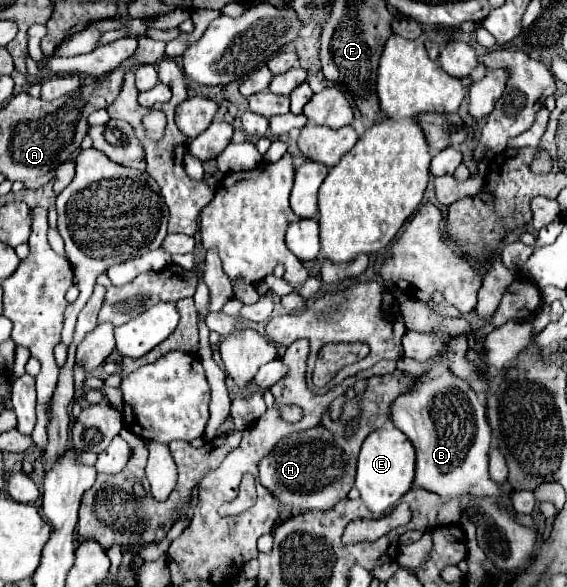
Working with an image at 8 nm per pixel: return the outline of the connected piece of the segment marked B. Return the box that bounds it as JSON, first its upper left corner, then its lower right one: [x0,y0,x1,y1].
[390,328,512,498]

